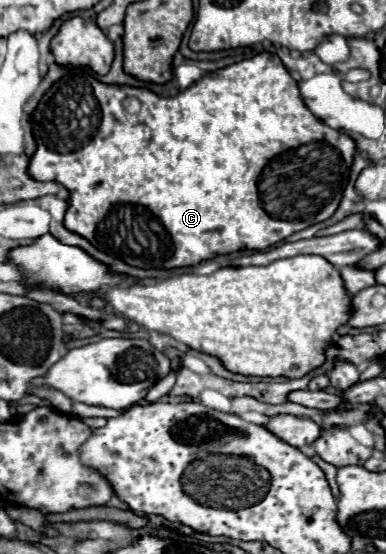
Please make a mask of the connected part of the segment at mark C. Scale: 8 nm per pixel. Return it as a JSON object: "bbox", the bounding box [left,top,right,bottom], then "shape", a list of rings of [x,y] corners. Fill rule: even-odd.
{"bbox":[28,52,356,270],"shape":[[[262,52],[250,60],[242,60],[224,70],[206,74],[202,80],[192,84],[188,90],[182,90],[174,98],[160,98],[146,88],[106,86],[98,82],[90,72],[82,68],[70,68],[66,72],[66,78],[60,84],[54,84],[54,88],[50,88],[50,92],[46,92],[46,96],[40,100],[32,116],[32,124],[34,124],[34,138],[38,142],[38,150],[32,156],[32,164],[28,166],[28,172],[34,180],[44,180],[44,182],[52,180],[62,184],[70,192],[64,226],[70,232],[84,236],[94,248],[114,258],[120,258],[122,262],[136,268],[174,270],[174,268],[196,266],[202,260],[210,260],[210,258],[240,252],[240,250],[266,250],[310,224],[328,220],[340,206],[344,188],[350,178],[354,154],[356,154],[356,142],[350,136],[332,130],[322,120],[316,120],[316,116],[306,108],[304,100],[300,98],[298,82],[290,76],[282,60],[270,52]]]}

